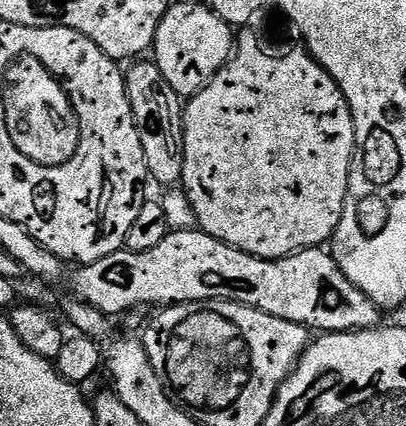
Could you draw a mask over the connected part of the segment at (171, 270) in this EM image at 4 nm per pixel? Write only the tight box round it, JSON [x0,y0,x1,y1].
[73,228,380,332]

